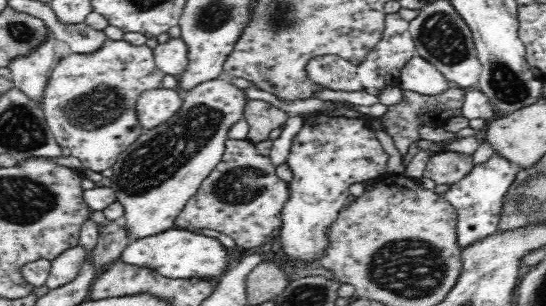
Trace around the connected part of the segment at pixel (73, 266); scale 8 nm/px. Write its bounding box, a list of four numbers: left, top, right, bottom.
[45,246,86,290]

